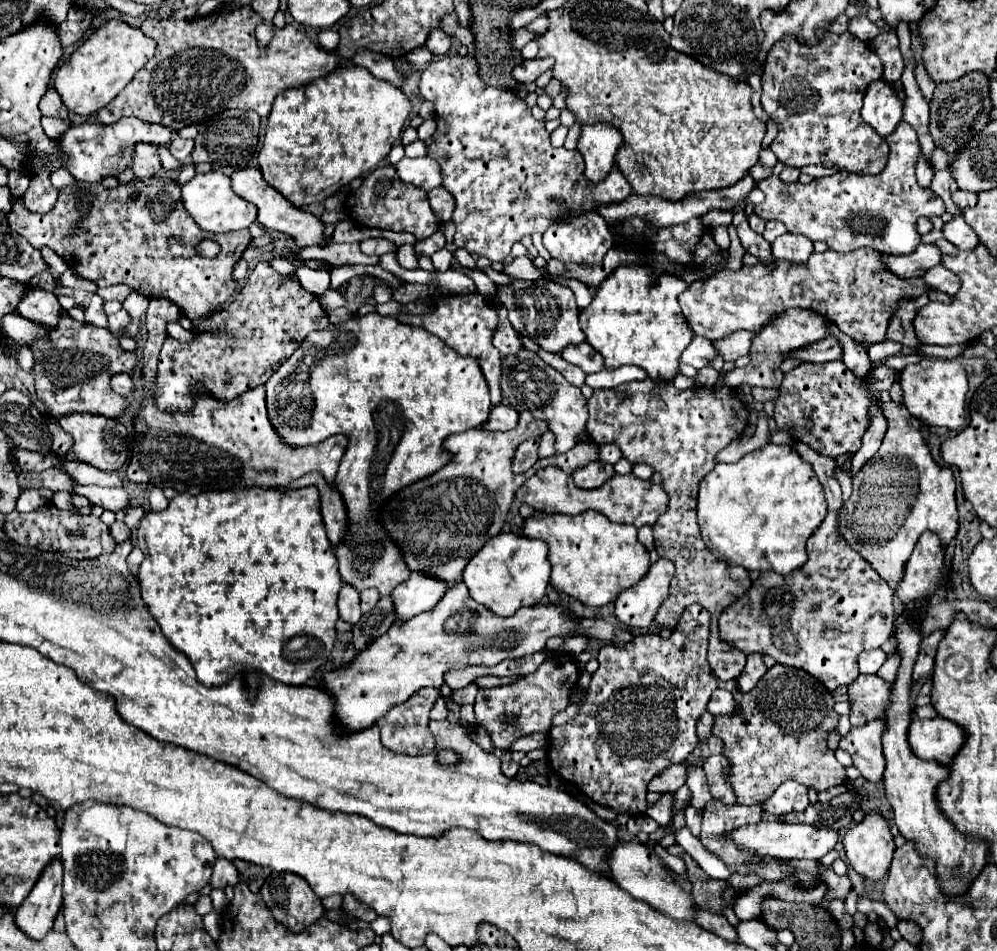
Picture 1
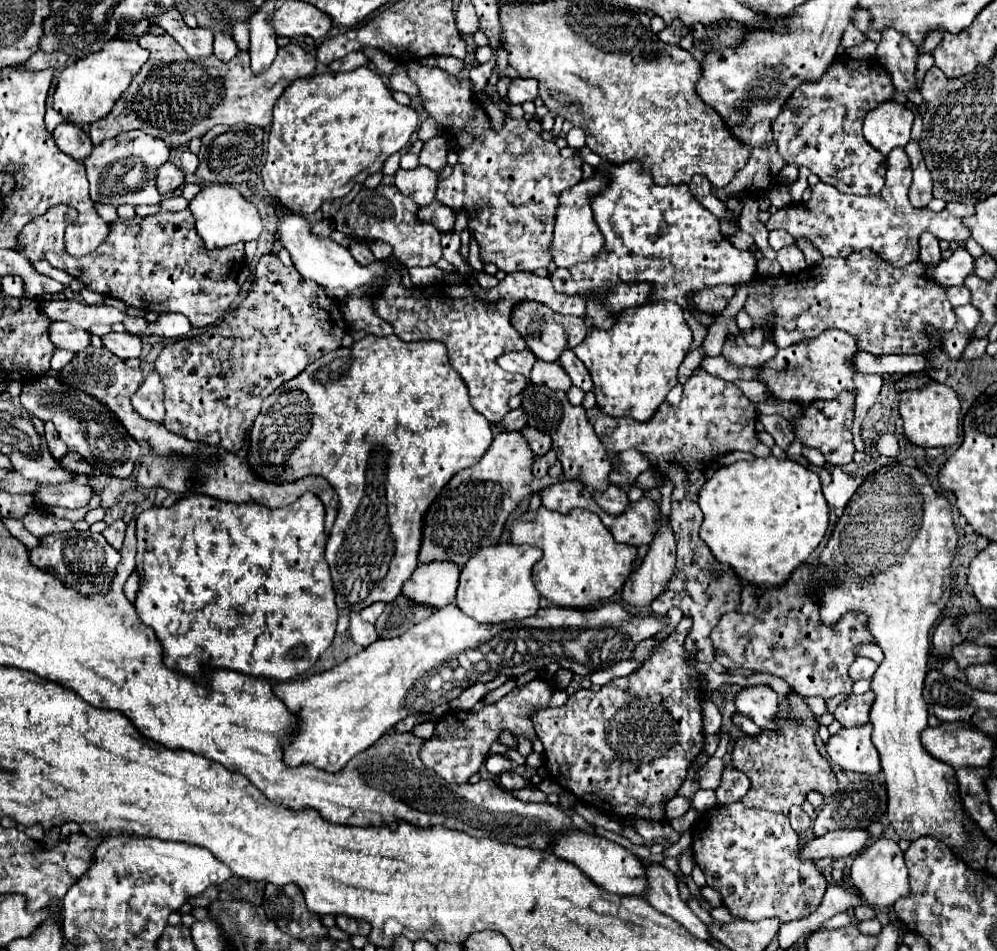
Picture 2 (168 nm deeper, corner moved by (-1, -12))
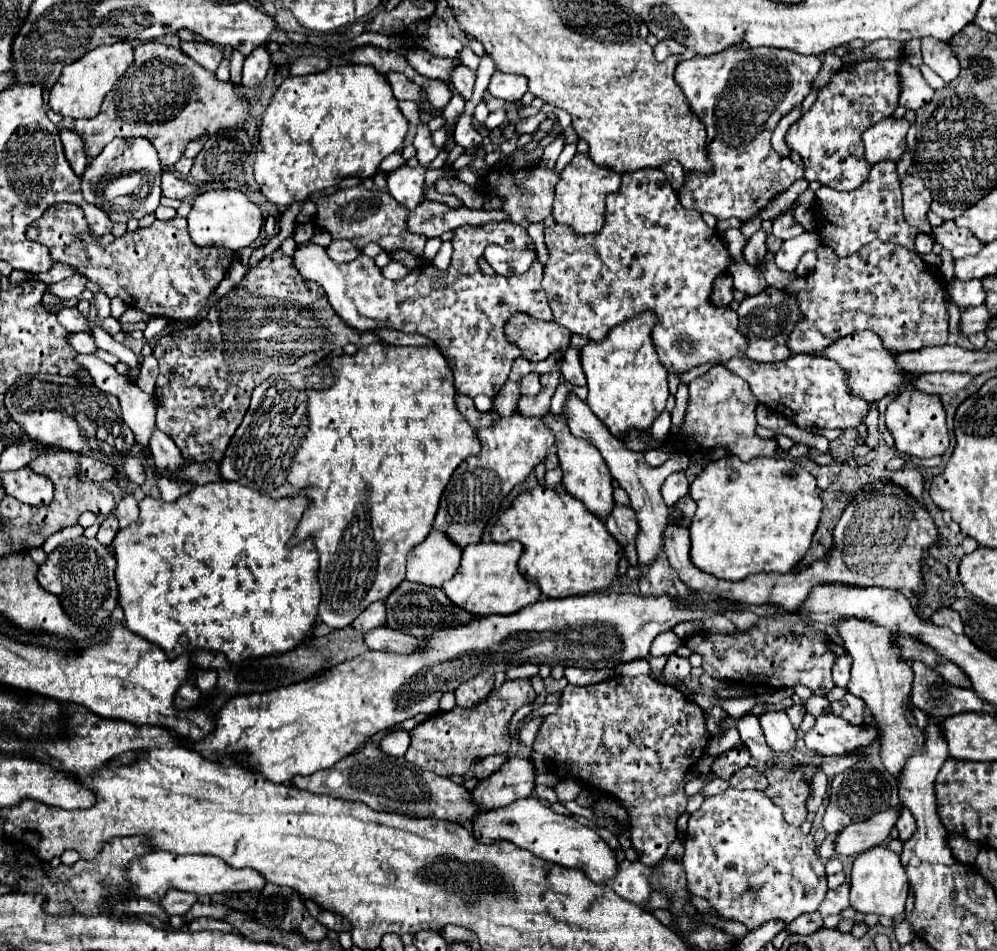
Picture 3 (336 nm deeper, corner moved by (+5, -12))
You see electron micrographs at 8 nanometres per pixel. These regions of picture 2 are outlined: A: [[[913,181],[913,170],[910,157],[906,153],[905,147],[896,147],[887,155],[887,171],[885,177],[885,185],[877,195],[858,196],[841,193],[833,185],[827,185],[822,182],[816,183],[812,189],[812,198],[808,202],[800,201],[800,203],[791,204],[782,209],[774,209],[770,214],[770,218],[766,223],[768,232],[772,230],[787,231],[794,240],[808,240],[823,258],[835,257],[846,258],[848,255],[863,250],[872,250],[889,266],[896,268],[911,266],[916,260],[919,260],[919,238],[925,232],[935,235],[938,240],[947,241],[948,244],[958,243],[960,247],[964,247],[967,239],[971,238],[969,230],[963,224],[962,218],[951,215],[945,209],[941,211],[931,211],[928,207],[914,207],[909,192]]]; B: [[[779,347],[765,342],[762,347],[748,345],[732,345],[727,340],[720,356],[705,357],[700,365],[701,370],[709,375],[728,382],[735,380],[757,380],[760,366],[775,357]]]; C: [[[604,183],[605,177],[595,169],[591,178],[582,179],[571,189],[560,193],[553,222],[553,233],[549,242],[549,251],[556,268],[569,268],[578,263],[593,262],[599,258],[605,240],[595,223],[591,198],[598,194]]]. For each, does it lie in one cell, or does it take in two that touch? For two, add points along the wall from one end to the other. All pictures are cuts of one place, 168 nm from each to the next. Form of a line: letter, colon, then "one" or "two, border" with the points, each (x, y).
A: one
B: two, border (721, 354), (734, 366), (753, 366), (759, 368)
C: one

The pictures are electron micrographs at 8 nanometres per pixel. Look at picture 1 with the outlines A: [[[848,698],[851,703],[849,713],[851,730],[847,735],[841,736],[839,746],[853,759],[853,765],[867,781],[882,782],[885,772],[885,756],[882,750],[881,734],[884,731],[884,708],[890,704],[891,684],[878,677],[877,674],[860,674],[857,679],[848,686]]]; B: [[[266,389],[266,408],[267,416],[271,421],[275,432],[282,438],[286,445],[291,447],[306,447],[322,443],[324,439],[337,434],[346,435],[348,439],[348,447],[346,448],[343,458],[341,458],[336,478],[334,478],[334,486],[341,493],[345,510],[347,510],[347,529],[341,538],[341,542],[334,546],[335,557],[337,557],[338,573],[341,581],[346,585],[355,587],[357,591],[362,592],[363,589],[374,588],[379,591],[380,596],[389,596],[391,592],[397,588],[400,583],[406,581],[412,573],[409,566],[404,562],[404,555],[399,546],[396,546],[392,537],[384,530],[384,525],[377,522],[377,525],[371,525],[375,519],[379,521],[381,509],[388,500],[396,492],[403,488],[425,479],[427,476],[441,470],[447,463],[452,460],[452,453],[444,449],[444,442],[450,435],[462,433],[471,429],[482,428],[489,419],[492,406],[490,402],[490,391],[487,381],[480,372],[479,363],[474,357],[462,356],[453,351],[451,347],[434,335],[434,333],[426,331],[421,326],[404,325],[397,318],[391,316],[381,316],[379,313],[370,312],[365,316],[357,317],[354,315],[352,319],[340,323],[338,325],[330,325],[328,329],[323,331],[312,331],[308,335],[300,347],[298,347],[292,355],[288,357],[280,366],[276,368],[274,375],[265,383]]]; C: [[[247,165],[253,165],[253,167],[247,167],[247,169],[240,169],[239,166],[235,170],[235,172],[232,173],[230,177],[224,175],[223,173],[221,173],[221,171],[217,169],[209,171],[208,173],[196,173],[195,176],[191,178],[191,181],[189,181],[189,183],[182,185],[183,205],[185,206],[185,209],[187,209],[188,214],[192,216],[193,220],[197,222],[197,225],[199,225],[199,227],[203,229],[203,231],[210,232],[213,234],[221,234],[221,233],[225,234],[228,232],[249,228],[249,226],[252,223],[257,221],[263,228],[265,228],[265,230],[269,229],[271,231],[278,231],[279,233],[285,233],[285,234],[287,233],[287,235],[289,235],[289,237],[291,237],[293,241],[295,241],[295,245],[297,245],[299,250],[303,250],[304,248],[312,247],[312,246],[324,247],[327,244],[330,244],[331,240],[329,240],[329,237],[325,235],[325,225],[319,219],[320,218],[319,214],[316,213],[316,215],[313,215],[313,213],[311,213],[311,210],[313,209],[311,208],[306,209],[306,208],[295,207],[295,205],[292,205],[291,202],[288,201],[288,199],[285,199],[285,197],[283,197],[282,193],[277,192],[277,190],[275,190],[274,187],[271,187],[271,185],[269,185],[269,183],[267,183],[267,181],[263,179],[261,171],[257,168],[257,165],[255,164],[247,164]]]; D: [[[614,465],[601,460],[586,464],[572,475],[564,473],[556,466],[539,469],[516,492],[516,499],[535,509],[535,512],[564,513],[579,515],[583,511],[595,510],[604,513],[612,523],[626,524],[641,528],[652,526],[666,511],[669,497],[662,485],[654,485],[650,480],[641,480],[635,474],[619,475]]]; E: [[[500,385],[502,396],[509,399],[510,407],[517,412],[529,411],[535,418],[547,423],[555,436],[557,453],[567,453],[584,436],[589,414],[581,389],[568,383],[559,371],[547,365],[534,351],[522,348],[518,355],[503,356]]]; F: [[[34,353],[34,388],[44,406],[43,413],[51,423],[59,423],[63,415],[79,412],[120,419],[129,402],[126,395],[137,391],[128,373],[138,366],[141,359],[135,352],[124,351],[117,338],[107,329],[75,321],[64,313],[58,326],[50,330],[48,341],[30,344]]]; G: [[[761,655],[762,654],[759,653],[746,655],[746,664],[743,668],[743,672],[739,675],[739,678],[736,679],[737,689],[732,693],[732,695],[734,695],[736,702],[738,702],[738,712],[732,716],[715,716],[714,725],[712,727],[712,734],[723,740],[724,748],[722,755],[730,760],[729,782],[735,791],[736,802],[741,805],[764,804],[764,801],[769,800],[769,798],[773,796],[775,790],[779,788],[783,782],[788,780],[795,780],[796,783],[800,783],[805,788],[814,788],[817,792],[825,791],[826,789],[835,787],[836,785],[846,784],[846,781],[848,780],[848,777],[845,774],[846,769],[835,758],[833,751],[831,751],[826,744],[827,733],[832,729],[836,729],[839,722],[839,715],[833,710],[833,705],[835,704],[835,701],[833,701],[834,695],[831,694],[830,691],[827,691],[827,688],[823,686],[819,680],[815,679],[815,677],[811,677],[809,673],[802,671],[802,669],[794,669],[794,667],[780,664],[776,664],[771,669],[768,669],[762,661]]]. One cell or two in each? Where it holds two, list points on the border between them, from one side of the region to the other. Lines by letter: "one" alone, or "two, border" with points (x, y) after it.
A: two, border (882, 718), (874, 718), (863, 724), (852, 725)
B: one
C: two, border (230, 177), (232, 190), (255, 206), (257, 211), (256, 220)
D: two, border (615, 473), (603, 484), (592, 489), (576, 486), (572, 480), (572, 475)
E: one
F: two, border (127, 374), (125, 372), (117, 373), (109, 382), (110, 387), (123, 396)
G: two, border (768, 669), (752, 689), (743, 692), (737, 688)

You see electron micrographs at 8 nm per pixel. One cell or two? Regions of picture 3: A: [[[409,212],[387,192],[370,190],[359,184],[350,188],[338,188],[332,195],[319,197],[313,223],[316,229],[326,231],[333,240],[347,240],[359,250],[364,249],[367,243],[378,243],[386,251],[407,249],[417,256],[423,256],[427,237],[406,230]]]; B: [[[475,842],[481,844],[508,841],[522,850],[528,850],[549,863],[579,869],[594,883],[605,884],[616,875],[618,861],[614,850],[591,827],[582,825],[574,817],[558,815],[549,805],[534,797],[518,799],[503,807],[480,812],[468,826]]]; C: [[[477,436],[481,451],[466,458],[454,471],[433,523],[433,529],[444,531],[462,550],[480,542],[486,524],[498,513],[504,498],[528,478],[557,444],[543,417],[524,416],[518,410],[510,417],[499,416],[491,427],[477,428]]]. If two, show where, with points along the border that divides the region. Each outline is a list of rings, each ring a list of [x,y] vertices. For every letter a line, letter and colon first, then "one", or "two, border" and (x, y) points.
A: one
B: one
C: one

